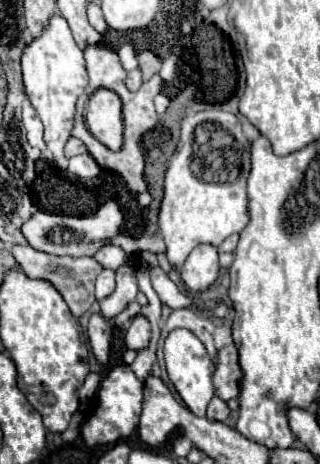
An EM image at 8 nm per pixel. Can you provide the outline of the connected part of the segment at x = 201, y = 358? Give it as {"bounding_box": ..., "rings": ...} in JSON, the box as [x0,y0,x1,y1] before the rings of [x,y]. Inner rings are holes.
{"bounding_box":[165,329,215,417],"rings":[[[173,329],[165,339],[165,365],[171,383],[185,401],[185,405],[197,417],[205,417],[205,409],[215,393],[211,383],[211,359],[205,351],[205,345],[189,329]]]}

